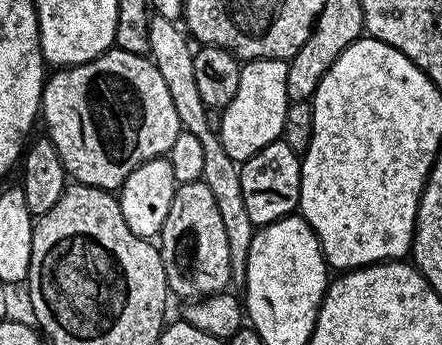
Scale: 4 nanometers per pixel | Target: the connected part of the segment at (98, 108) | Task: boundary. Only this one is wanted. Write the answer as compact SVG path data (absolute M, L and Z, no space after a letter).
M112 48L85 64L59 68L43 83L41 122L47 125L46 137L57 148L63 169L78 185L112 192L141 164L164 157L181 133L177 108L169 97L169 88L150 57Z

